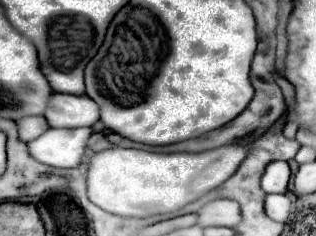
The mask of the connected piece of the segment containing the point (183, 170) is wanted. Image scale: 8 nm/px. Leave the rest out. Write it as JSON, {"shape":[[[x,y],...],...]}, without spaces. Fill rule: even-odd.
{"shape":[[[251,137],[203,153],[151,153],[143,149],[105,149],[91,157],[87,197],[107,213],[121,217],[151,217],[173,213],[227,181],[249,155]]]}

